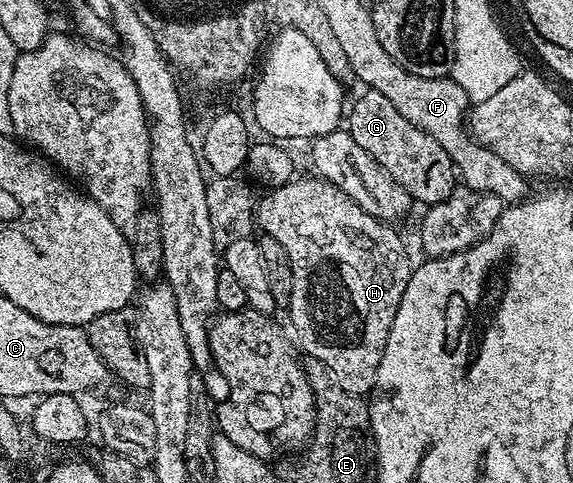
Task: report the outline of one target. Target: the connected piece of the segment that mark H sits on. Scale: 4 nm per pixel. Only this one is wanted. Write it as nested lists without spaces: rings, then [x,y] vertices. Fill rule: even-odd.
[[[316,175],[311,176],[297,176],[284,185],[275,186],[271,191],[268,191],[270,193],[266,194],[264,198],[261,196],[256,206],[254,221],[259,228],[260,225],[264,228],[263,232],[267,236],[276,240],[288,257],[288,266],[292,272],[292,291],[286,298],[286,304],[288,304],[289,311],[292,312],[292,325],[296,328],[297,338],[295,337],[295,340],[298,342],[299,348],[303,352],[305,349],[312,361],[322,363],[326,367],[326,371],[330,371],[330,375],[334,375],[334,383],[338,383],[338,387],[342,387],[350,395],[363,398],[365,395],[371,394],[376,388],[378,367],[382,363],[382,355],[386,351],[386,339],[390,339],[390,327],[394,327],[394,315],[398,315],[398,303],[402,303],[402,295],[412,278],[414,261],[408,258],[408,249],[404,246],[403,239],[392,230],[395,228],[391,224],[379,221],[376,217],[371,217],[366,211],[362,211],[362,207],[358,207],[358,203],[354,203],[354,199],[350,199],[350,195],[346,195],[338,187],[331,185],[330,182]]]

